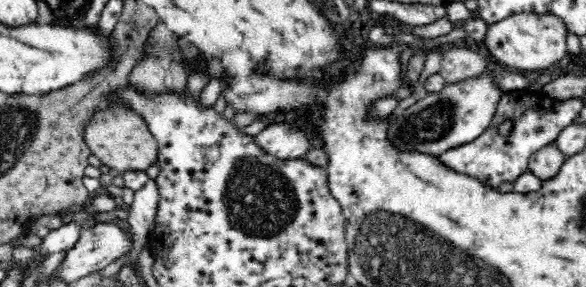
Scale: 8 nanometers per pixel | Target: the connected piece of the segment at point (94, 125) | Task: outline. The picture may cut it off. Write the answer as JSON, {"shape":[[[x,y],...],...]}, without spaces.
{"shape":[[[111,100],[103,109],[93,113],[85,124],[84,139],[102,164],[119,173],[146,171],[158,162],[158,142],[149,130],[147,123],[132,108]]]}

